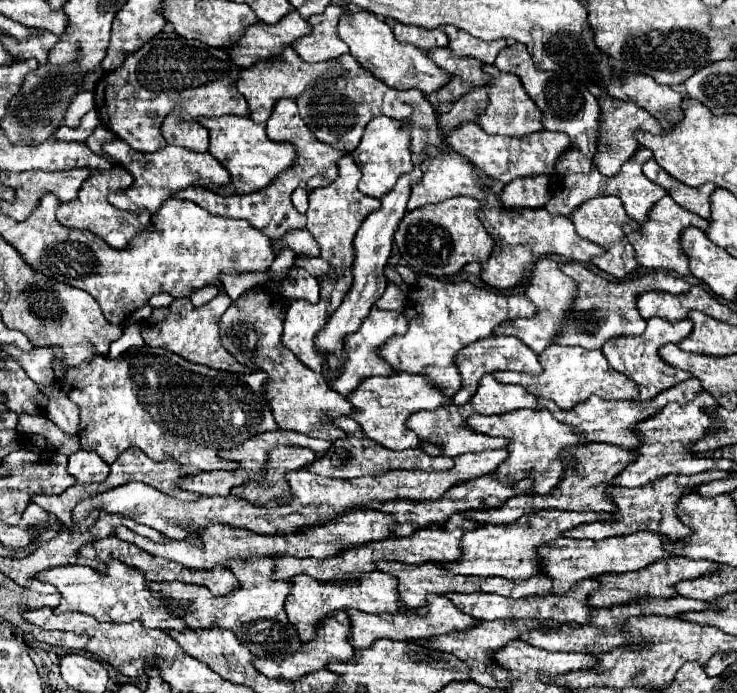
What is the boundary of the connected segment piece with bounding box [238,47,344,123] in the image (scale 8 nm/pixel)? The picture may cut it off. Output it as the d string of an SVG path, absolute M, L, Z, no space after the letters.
M286 47L282 51L280 59L256 63L256 65L244 69L238 79L238 91L248 101L250 119L256 123L264 123L270 117L278 99L282 99L282 97L294 99L294 97L302 95L312 83L318 83L320 79L332 79L332 75L344 75L344 67L340 67L340 63L336 59L328 59L328 61L320 61L320 63L304 63L304 59L300 59L292 47Z

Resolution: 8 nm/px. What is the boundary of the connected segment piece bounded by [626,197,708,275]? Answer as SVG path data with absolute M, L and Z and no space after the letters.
M664 197L652 207L652 213L648 215L648 221L638 231L626 229L626 235L632 243L632 247L636 249L636 259L642 267L650 267L650 269L662 267L662 269L676 271L678 275L690 275L690 261L688 261L688 255L684 255L682 243L680 243L682 231L686 227L698 227L702 231L708 231L708 221L702 219L700 215L696 215L696 213L684 211L672 197Z

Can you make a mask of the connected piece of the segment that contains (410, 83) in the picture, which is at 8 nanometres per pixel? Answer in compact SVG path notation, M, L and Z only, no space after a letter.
M352 11L344 19L340 19L338 37L350 47L350 53L358 59L358 63L362 67L372 71L374 77L382 79L390 87L396 87L396 89L412 89L414 87L414 89L420 89L428 95L428 93L434 93L434 91L438 91L440 87L444 87L448 83L450 75L444 69L440 69L428 57L428 53L424 53L424 51L420 51L412 45L398 43L396 37L394 37L392 25L378 19L372 13Z

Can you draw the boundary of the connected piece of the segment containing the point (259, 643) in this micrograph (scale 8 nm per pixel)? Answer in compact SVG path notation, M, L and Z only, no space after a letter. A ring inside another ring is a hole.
M270 557L248 559L248 561L234 559L232 563L228 563L228 567L238 577L240 589L224 597L212 595L204 585L192 585L192 583L180 583L180 581L152 583L150 587L156 595L178 599L186 611L184 619L192 629L208 629L214 625L220 629L228 629L236 633L240 643L244 643L244 647L248 647L248 651L254 657L276 655L278 659L282 659L284 655L296 653L302 647L302 641L298 637L296 627L288 623L288 615L284 611L284 603L286 603L286 597L290 595L292 583L282 579L272 579L274 559ZM222 599L228 599L228 601L222 601Z

